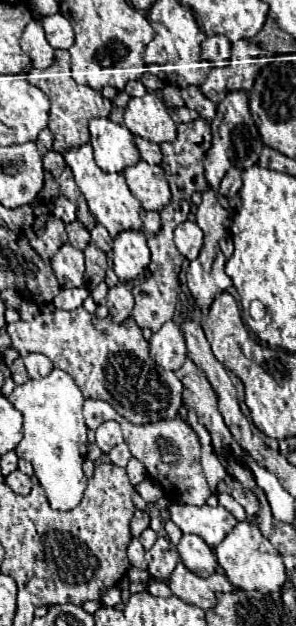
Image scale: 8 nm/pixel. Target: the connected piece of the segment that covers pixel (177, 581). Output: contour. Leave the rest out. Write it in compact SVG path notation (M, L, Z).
M178 562L174 572L170 574L168 586L174 596L178 596L186 604L194 604L202 610L214 608L214 604L216 604L214 592L234 590L234 586L228 582L228 578L224 574L216 572L210 578L198 578L182 562Z

